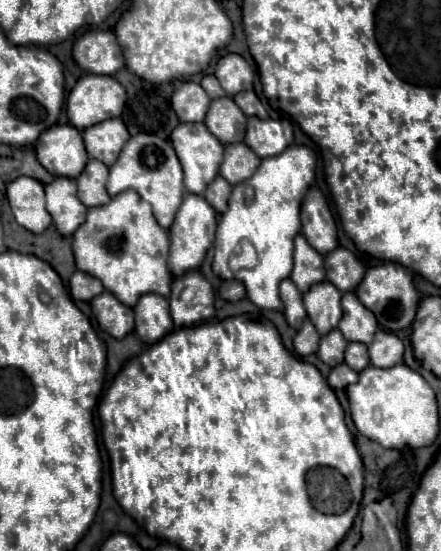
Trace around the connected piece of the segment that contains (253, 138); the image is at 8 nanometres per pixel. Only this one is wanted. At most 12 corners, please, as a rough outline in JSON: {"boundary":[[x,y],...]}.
{"boundary":[[248,118],[244,144],[260,158],[294,141],[287,118]]}

